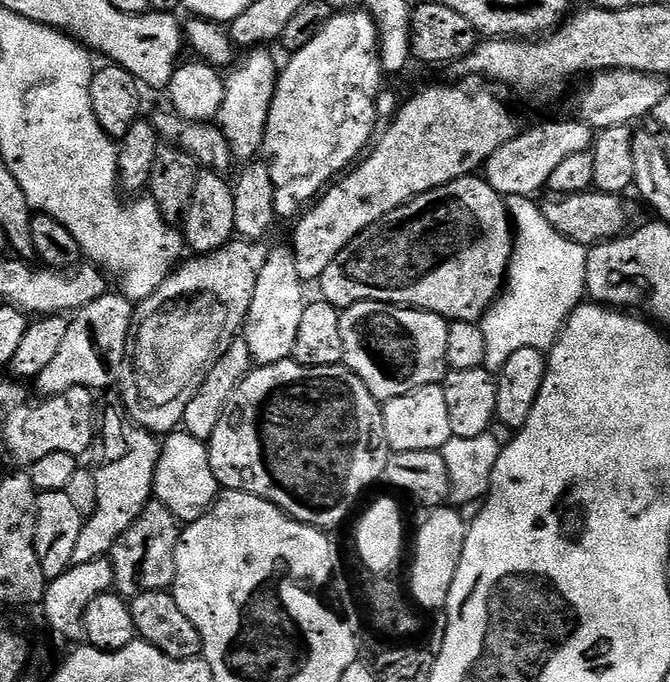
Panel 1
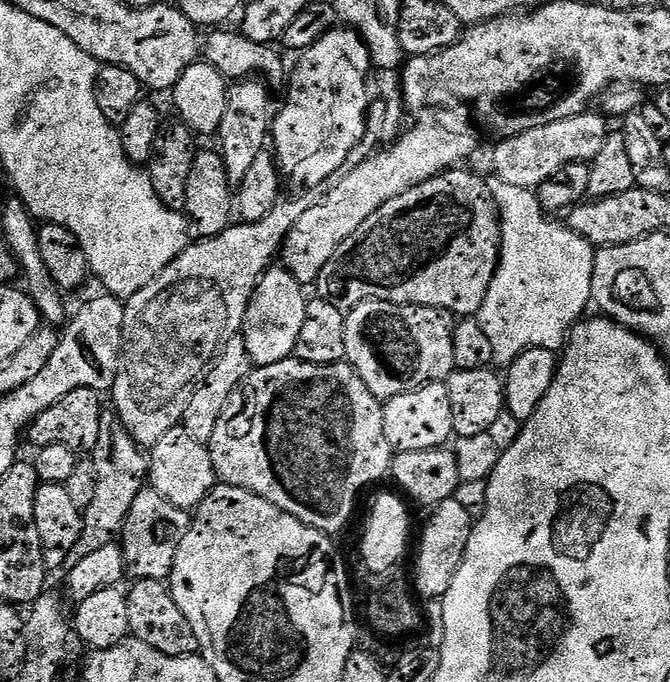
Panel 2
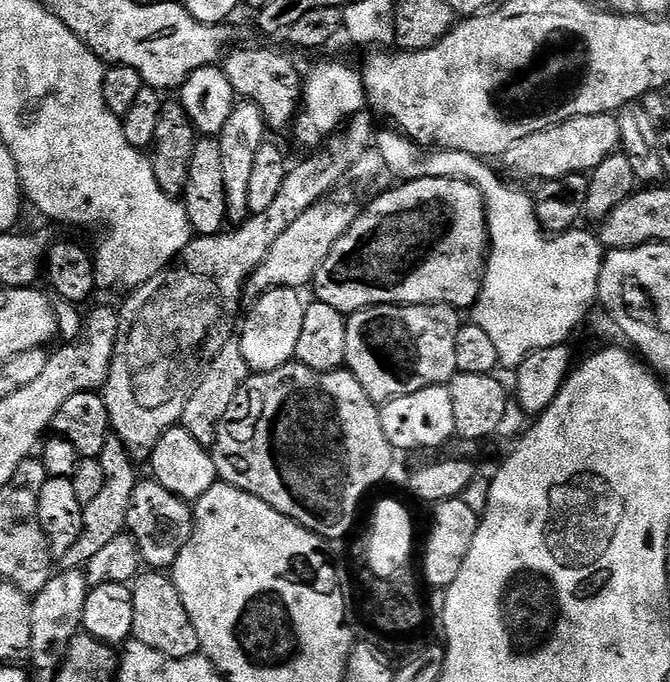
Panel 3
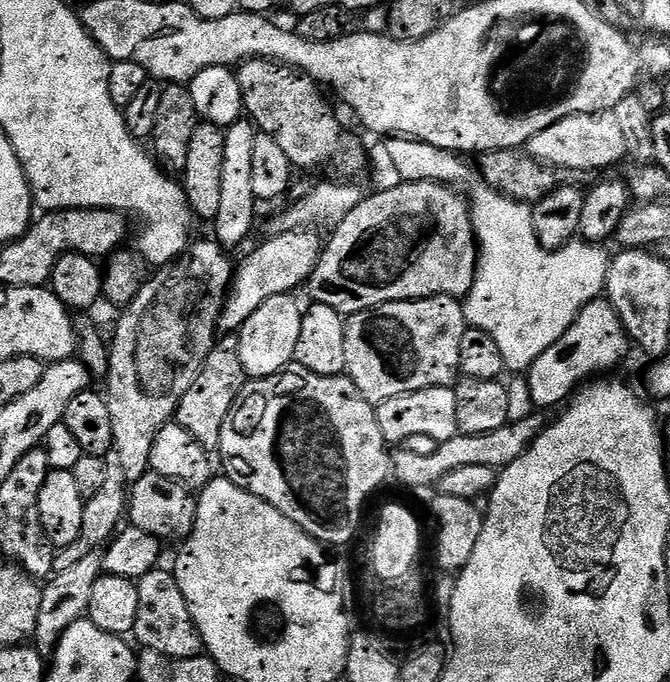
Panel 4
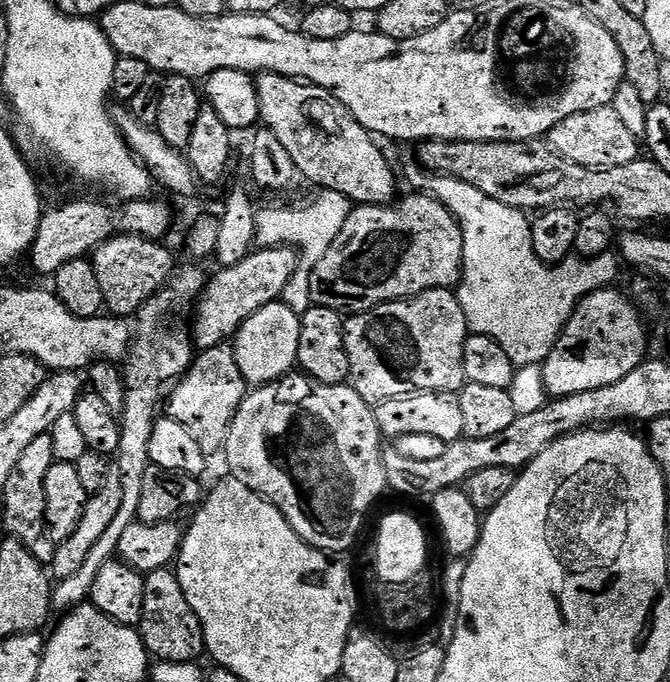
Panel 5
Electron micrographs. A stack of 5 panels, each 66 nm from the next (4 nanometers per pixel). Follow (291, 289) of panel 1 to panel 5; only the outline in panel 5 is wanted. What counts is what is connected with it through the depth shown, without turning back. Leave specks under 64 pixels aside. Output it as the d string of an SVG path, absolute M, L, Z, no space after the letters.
M283 301L267 304L262 310L256 311L234 337L238 368L244 380L252 386L263 386L287 375L296 364L300 333L299 313Z

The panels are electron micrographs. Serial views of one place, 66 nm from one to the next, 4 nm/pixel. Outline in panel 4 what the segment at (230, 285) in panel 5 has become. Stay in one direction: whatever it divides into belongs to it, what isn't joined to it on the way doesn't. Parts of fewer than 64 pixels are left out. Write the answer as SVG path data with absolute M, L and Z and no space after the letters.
M316 230L299 232L281 232L269 235L265 244L260 244L244 261L239 261L232 277L232 287L224 301L224 309L220 315L219 331L224 334L239 333L247 319L264 302L278 295L295 293L295 288L307 285L312 276L314 266L322 251L322 236Z

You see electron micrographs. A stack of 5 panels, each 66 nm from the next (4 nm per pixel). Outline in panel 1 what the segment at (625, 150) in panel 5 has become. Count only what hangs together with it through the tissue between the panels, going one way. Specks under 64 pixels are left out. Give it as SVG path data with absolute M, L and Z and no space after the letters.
M579 118L573 120L556 120L553 124L540 124L529 132L521 131L506 146L494 150L488 163L482 169L483 179L488 185L507 198L510 196L535 197L539 188L548 183L550 174L575 156L583 156L593 147L594 130Z

